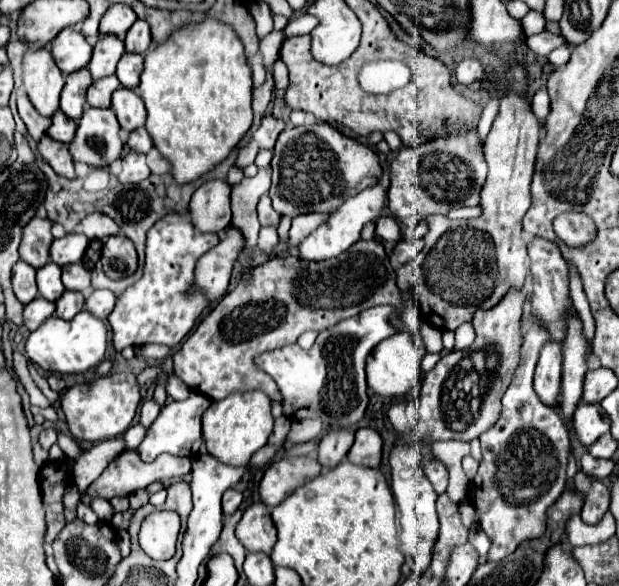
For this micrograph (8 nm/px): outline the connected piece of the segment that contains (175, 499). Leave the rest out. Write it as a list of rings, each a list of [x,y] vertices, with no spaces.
[[[186,481],[174,483],[168,487],[168,499],[162,505],[162,509],[170,509],[176,511],[182,517],[182,533],[186,529],[186,519],[190,515],[192,509],[192,493],[190,493],[190,485]]]

